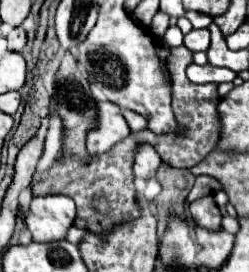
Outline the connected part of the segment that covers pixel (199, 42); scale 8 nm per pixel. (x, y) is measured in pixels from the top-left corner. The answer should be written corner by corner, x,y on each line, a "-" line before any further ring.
199,28
199,30
191,30
189,34
185,34
185,46
189,48
189,50
207,50
209,48
209,38
211,38
211,34
209,34
209,28

